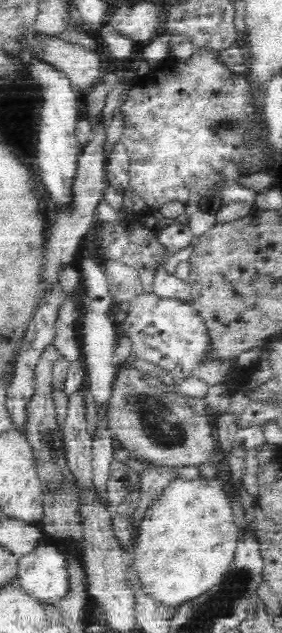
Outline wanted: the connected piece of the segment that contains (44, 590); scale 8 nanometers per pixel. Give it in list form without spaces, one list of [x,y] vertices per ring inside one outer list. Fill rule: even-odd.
[[[45,540],[17,559],[20,590],[41,603],[56,605],[67,591],[67,568],[58,545]]]

